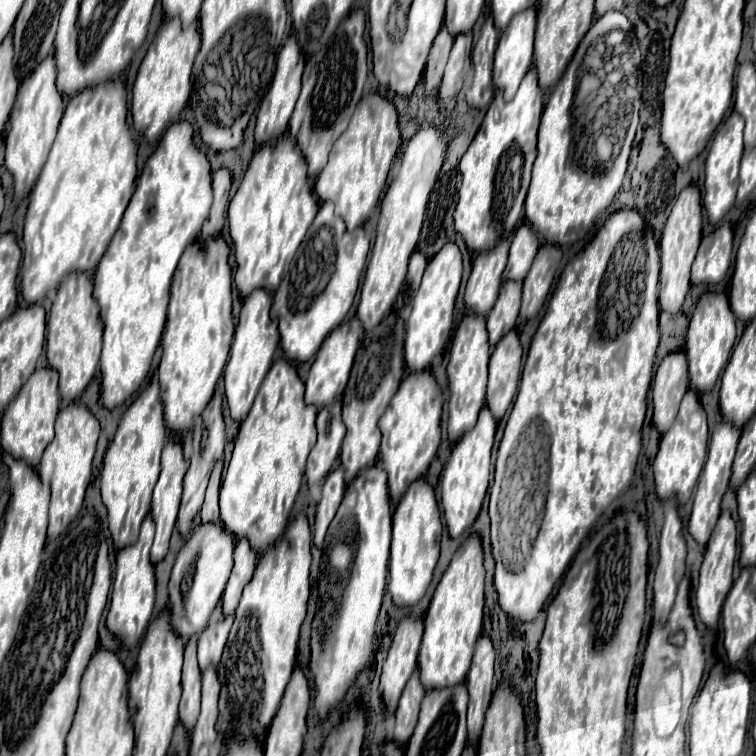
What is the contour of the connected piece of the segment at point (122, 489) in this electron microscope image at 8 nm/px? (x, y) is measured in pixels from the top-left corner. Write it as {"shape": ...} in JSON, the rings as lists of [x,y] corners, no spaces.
{"shape":[[[152,380],[150,386],[132,402],[124,412],[112,446],[106,452],[104,468],[100,474],[102,502],[108,510],[108,524],[116,550],[132,546],[138,540],[140,524],[150,512],[152,490],[160,476],[160,454],[168,440],[168,428],[162,416],[162,402],[158,396],[158,382]]]}

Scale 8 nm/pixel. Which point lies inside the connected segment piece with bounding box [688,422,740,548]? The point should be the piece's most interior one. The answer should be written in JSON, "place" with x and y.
{"place":[713,482]}

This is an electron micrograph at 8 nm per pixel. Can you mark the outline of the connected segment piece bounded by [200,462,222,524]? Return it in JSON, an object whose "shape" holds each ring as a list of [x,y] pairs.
{"shape":[[[222,462],[216,464],[210,484],[208,484],[208,492],[206,492],[206,500],[200,512],[202,522],[212,522],[212,524],[220,524],[220,506],[218,506],[218,488],[220,488],[220,474],[222,474]]]}

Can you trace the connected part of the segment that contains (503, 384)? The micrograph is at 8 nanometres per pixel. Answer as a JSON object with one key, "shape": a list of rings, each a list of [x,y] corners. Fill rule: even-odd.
{"shape":[[[512,330],[500,344],[496,344],[490,356],[490,376],[486,406],[492,410],[496,420],[502,420],[506,410],[512,406],[522,376],[522,346],[518,334]]]}

